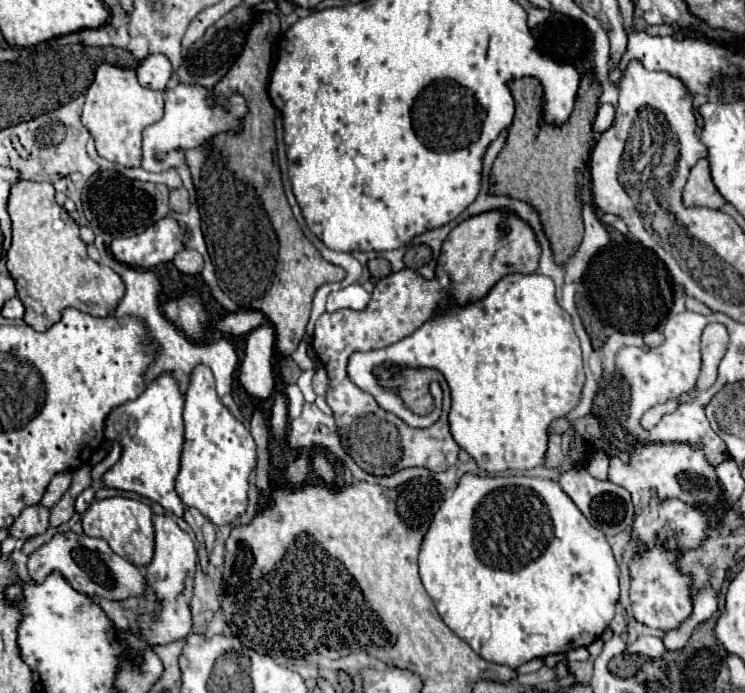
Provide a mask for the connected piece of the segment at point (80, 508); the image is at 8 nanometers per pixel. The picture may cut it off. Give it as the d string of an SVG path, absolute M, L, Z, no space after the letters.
M87 488L85 492L81 492L81 494L77 496L77 500L75 500L75 512L83 514L83 512L89 508L91 500L93 500L93 490L91 490L91 488Z

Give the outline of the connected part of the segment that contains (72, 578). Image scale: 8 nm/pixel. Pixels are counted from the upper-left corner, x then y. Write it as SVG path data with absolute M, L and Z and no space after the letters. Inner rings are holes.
M75 532L55 534L47 544L37 548L29 556L27 570L35 582L41 582L47 574L51 574L51 570L59 570L75 590L85 592L91 597L125 600L131 594L135 596L145 594L145 578L141 576L139 568L129 560L117 556L105 540L91 538L87 534L75 534Z

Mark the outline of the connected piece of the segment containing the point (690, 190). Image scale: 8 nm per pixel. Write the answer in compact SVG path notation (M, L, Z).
M703 158L699 160L687 178L687 184L683 188L683 204L689 208L721 208L725 204L725 198L717 192L713 180L711 180L711 170L709 162Z

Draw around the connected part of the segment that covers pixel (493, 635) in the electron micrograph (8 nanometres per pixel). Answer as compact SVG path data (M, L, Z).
M465 474L459 480L459 486L443 500L439 512L435 514L429 526L429 532L423 538L421 552L419 552L419 574L427 594L435 602L439 616L453 630L453 634L465 640L483 660L505 664L511 668L517 668L533 658L545 658L549 654L567 654L569 650L575 650L581 646L587 648L605 632L605 628L615 616L615 606L619 602L619 568L613 558L611 546L605 540L605 534L589 524L583 512L563 492L559 482L545 480L545 478L525 478L525 476L509 476L509 478L485 476L483 478L475 474Z

